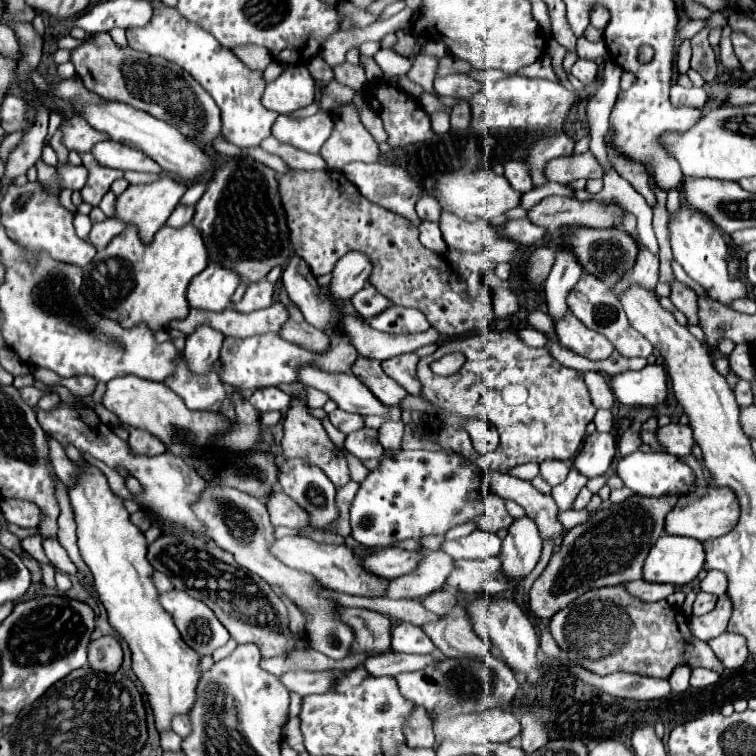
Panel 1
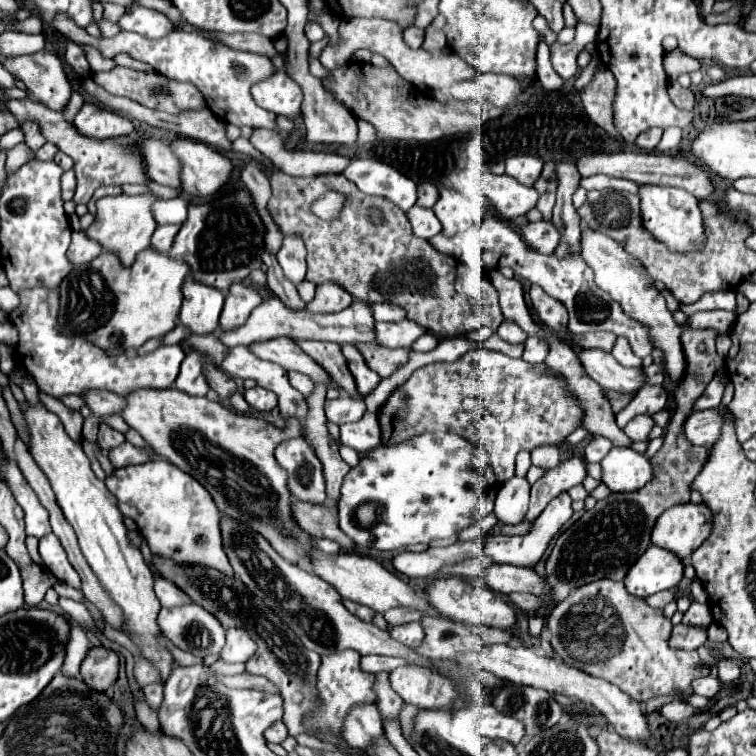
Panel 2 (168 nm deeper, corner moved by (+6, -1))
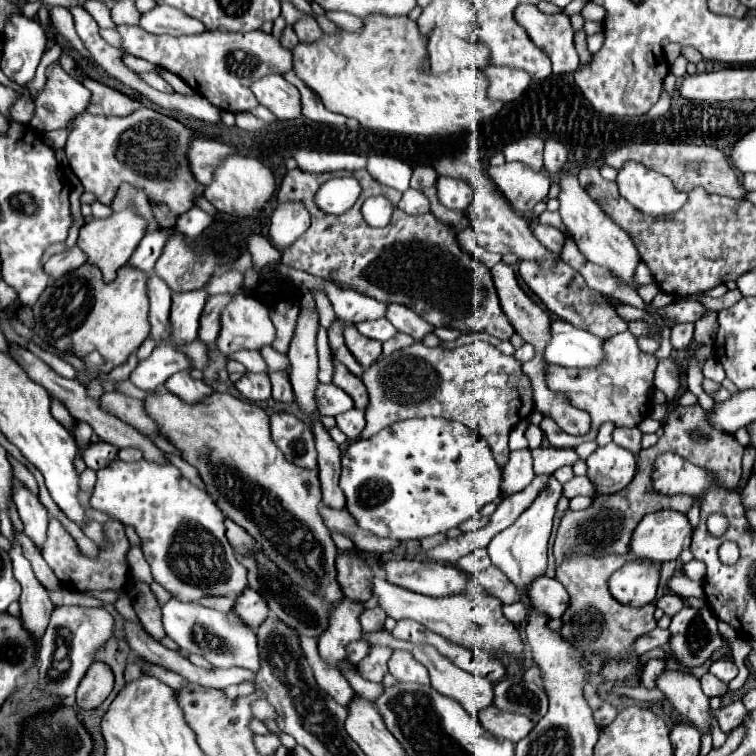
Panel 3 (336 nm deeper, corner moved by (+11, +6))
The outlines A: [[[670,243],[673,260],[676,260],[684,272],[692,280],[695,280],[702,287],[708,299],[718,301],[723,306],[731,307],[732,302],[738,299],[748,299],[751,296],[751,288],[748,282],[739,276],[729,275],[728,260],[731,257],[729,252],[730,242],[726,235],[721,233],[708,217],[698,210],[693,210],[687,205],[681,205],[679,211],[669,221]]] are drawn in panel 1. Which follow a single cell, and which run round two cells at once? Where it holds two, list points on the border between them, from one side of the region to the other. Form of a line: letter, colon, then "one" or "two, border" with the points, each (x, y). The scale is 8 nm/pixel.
A: one

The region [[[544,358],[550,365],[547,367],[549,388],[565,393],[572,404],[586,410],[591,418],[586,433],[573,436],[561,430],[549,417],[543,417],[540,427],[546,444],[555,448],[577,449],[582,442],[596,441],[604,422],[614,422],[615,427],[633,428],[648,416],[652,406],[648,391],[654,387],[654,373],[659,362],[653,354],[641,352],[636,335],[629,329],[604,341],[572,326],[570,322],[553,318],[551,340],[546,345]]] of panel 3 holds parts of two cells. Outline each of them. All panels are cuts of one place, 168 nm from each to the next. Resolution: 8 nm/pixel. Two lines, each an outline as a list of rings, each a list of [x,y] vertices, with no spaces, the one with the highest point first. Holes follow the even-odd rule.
[[[553,318],[551,340],[544,358],[549,365],[564,368],[597,368],[604,363],[604,340],[576,328],[563,319]]]
[[[629,329],[604,341],[604,363],[597,368],[564,368],[550,365],[547,367],[547,385],[557,392],[565,393],[572,404],[586,410],[590,415],[590,427],[584,435],[573,436],[565,433],[549,417],[543,417],[540,427],[545,442],[555,448],[577,449],[582,442],[596,441],[604,422],[614,422],[615,427],[638,427],[648,416],[652,403],[648,391],[654,387],[654,373],[658,365],[653,354],[645,354],[638,348],[636,335]]]

